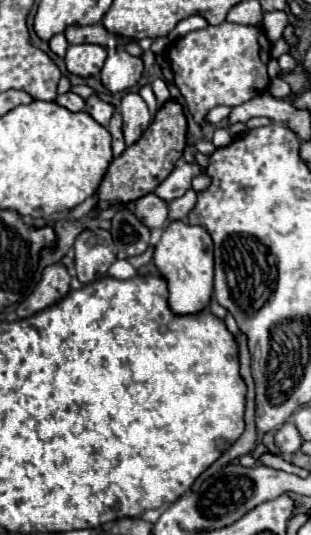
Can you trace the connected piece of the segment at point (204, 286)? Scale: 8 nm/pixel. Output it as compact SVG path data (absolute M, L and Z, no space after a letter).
M169 222L165 226L165 230L163 230L161 242L155 248L153 262L155 262L157 270L159 270L159 274L165 278L167 286L169 286L169 308L177 316L199 314L199 312L209 308L209 302L213 298L213 242L211 242L205 228L189 226L187 222Z

